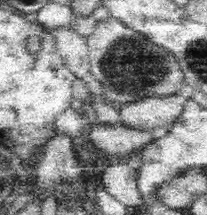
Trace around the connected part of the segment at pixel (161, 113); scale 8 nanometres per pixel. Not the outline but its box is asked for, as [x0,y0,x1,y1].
[120,91,188,131]

